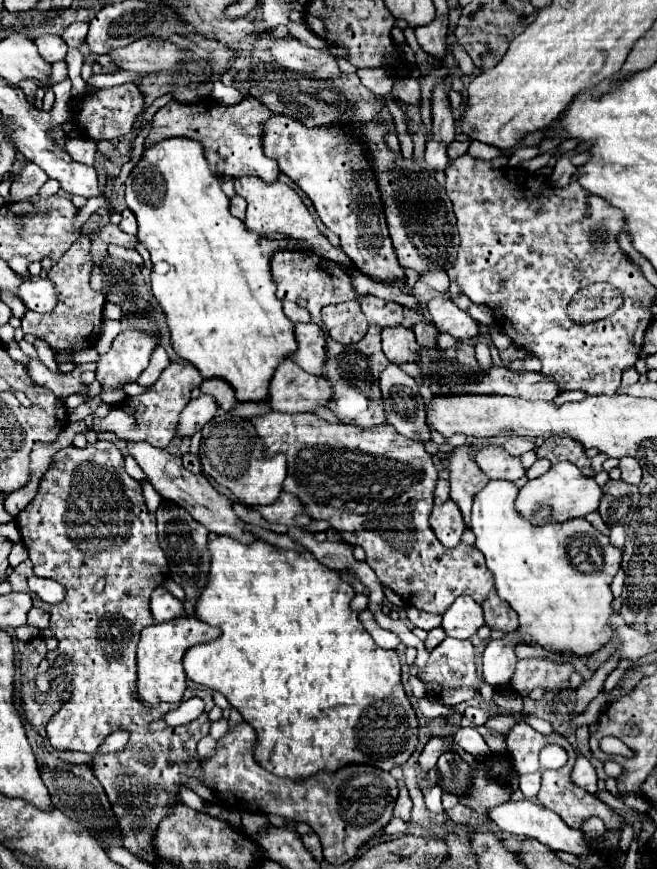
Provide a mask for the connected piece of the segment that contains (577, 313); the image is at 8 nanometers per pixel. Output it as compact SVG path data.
M595 283L581 289L571 305L569 319L575 323L591 323L609 317L623 303L621 293L609 283Z

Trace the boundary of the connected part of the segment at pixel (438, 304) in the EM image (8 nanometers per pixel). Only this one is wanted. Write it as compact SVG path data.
M435 297L427 303L427 311L441 333L449 333L455 339L475 337L479 333L477 321L471 319L465 311L461 311L449 297Z

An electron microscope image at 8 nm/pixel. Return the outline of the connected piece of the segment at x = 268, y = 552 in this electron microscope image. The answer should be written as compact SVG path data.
M221 535L221 537L207 543L207 551L211 553L211 569L207 575L207 585L195 603L195 617L209 623L209 625L217 625L221 629L221 635L209 643L199 643L199 645L191 647L183 657L183 667L185 667L187 677L191 681L223 693L227 697L227 701L233 707L237 707L239 713L243 715L243 719L255 729L255 733L257 733L257 749L255 749L257 763L277 777L289 777L295 781L309 777L321 769L337 771L339 767L343 767L347 763L371 763L371 765L385 769L385 771L389 771L393 765L403 765L417 747L417 739L419 739L417 717L415 717L415 711L401 687L401 665L399 665L397 653L377 647L373 637L359 623L357 613L355 613L355 619L351 619L353 611L351 611L349 603L355 597L353 587L347 581L343 581L343 577L337 571L327 569L323 563L319 563L307 549L303 549L303 551L277 549L275 545L271 545L263 539L255 539L253 543L243 545L241 541L237 541L229 535Z

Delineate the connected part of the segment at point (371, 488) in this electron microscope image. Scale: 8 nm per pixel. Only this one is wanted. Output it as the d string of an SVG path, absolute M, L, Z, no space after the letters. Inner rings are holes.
M271 411L267 415L257 415L251 421L271 455L289 455L287 479L283 483L283 489L297 495L313 519L325 519L333 529L337 529L345 543L363 547L367 555L367 565L377 573L381 583L401 595L405 603L417 605L417 599L420 599L420 609L423 611L443 613L455 601L455 597L469 595L483 607L485 623L491 627L491 631L509 633L517 629L517 613L497 597L493 577L485 567L481 551L463 543L459 543L459 547L455 549L447 549L439 543L433 529L429 527L433 491L439 475L423 443L405 439L389 423L363 429L345 423L327 423L313 413L291 415Z

